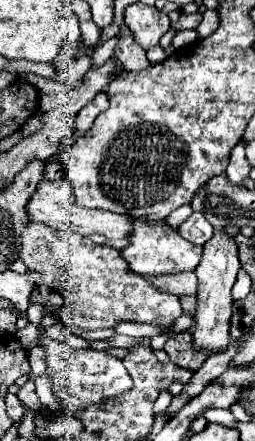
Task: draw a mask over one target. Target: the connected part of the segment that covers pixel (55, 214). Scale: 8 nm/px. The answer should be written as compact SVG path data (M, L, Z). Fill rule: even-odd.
M60 178L54 182L42 180L38 184L38 190L34 192L32 200L26 206L30 220L48 224L54 230L68 230L76 232L80 236L104 236L104 238L128 238L132 234L132 218L122 216L122 214L112 214L112 212L102 212L102 210L88 210L76 206L76 198L72 198L72 184L68 178Z

